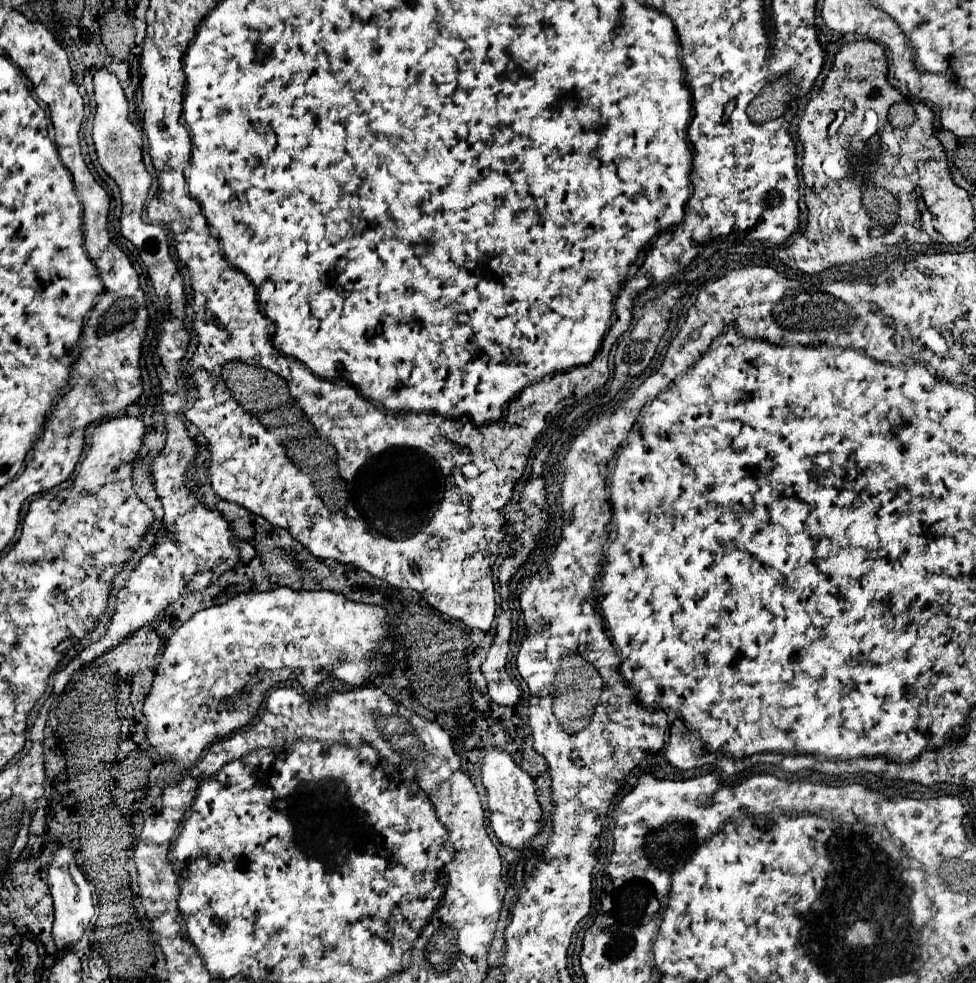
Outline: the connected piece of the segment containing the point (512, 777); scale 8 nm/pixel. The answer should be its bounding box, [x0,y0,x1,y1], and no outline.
[481,747,541,851]

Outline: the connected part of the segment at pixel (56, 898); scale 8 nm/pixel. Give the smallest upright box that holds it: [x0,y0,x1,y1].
[47,845,95,949]

